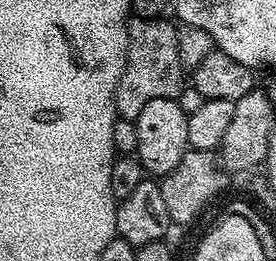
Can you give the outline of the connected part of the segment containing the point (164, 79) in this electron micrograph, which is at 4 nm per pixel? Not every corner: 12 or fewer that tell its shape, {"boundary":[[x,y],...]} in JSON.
{"boundary":[[129,21],[114,110],[135,121],[152,98],[182,92],[178,32]]}

